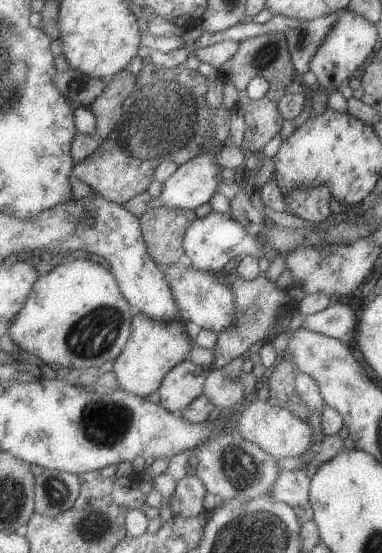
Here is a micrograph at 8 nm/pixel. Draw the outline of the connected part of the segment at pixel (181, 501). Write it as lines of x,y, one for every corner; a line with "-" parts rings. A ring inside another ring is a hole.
197,474
183,477
171,498
171,508
176,516
195,518
205,509
205,497
209,491

